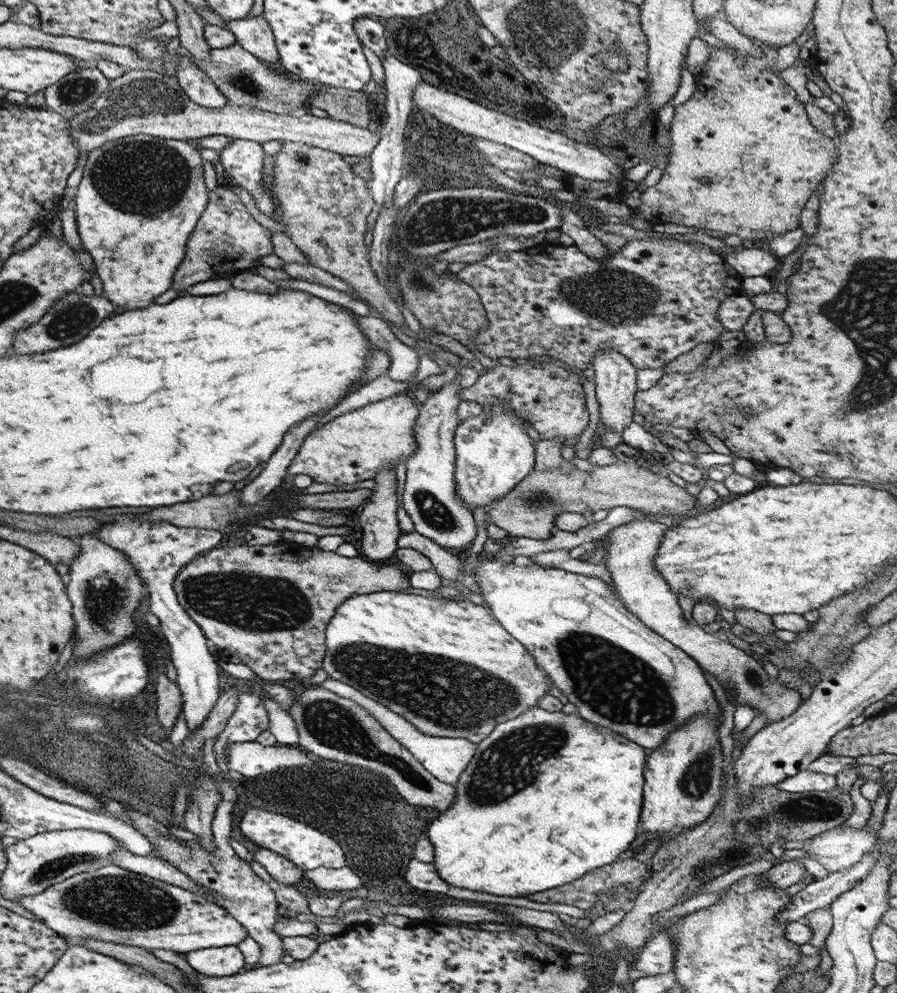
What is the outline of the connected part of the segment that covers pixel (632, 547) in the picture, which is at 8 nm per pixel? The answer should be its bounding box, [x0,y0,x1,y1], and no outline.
[603,519,804,725]

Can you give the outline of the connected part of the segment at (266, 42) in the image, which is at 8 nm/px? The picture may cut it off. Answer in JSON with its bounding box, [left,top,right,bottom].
[225,15,279,64]

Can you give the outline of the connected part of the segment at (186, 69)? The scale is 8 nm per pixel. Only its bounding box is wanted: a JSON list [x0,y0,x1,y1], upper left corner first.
[176,56,229,109]

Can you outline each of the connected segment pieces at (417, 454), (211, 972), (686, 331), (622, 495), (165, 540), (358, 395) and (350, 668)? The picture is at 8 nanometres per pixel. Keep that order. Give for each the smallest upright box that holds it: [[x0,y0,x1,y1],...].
[[402,382,477,551],[186,945,245,976],[454,239,742,370],[487,461,698,540],[94,514,222,737],[312,376,411,431],[320,591,552,744]]

